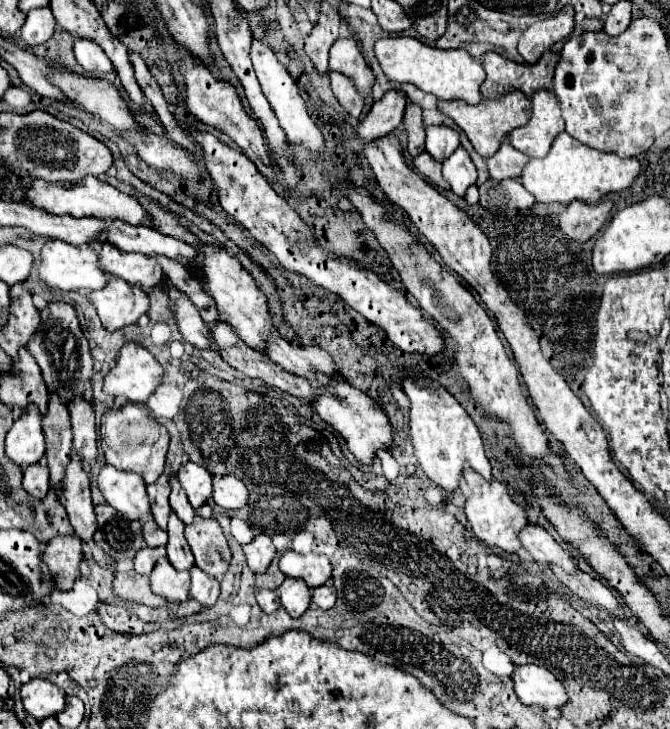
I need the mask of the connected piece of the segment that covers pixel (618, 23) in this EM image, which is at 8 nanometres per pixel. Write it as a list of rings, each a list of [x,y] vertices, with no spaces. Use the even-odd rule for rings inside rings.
[[[619,1],[611,7],[611,13],[605,17],[603,33],[619,35],[631,23],[631,1]]]

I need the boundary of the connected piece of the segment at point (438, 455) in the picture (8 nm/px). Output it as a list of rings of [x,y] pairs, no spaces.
[[[419,379],[419,381],[405,381],[403,391],[407,393],[411,401],[411,437],[415,445],[415,455],[421,463],[421,469],[425,475],[437,483],[441,489],[453,493],[459,487],[459,481],[463,477],[463,467],[469,463],[469,467],[485,477],[487,481],[491,477],[491,463],[485,455],[483,441],[479,435],[477,425],[467,415],[467,411],[459,405],[459,401],[437,381],[433,379]]]

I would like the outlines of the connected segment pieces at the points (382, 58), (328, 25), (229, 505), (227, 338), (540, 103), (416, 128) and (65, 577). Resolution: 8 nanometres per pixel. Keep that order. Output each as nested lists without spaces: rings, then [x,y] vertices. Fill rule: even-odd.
[[[383,37],[375,43],[375,57],[389,81],[411,83],[443,101],[455,101],[455,99],[461,99],[465,103],[481,101],[479,85],[485,79],[485,71],[481,67],[481,61],[473,59],[463,49],[445,51],[427,47],[413,37]]]
[[[323,3],[319,13],[319,23],[311,31],[311,35],[305,39],[305,53],[315,65],[319,75],[325,75],[327,69],[327,57],[331,45],[339,39],[339,27],[341,27],[341,15],[331,5]]]
[[[233,475],[213,479],[213,501],[223,509],[241,509],[247,501],[247,487]]]
[[[213,321],[213,323],[205,323],[205,325],[209,325],[209,333],[211,333],[217,349],[219,349],[219,355],[221,355],[233,369],[237,369],[239,373],[243,373],[243,375],[247,375],[247,377],[261,379],[261,381],[265,381],[265,383],[271,385],[271,387],[279,387],[281,391],[287,391],[287,393],[291,393],[291,395],[297,397],[297,399],[313,401],[315,389],[311,387],[309,381],[305,381],[303,377],[297,377],[297,375],[285,371],[281,365],[269,361],[269,357],[267,357],[265,353],[255,353],[255,349],[249,349],[249,347],[245,345],[245,341],[237,339],[237,333],[233,333],[233,329],[229,329],[229,325],[225,325],[225,321]]]
[[[549,91],[531,95],[531,119],[527,125],[513,129],[505,141],[529,157],[545,157],[557,133],[565,129],[557,99]]]
[[[413,103],[407,105],[403,125],[405,125],[405,131],[409,135],[407,151],[411,157],[417,157],[419,153],[425,151],[425,127],[421,123],[421,107],[419,105],[413,105]]]
[[[61,535],[45,543],[43,561],[49,565],[57,589],[69,591],[77,579],[79,563],[83,561],[81,539],[75,535]]]

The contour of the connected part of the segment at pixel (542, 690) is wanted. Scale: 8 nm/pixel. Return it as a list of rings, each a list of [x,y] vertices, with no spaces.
[[[517,665],[513,671],[515,693],[525,705],[539,705],[543,709],[559,709],[567,701],[561,681],[545,667]]]

